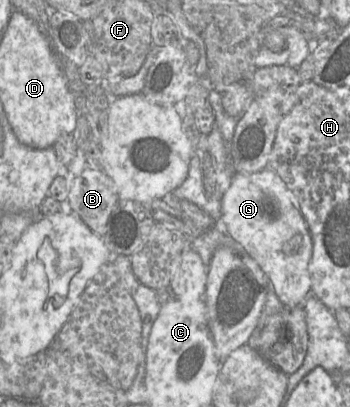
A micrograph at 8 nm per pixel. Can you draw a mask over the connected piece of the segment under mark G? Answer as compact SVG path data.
M270 168L253 174L235 173L221 199L221 224L225 232L241 244L269 278L285 307L301 306L311 295L309 262L313 242L297 199Z

